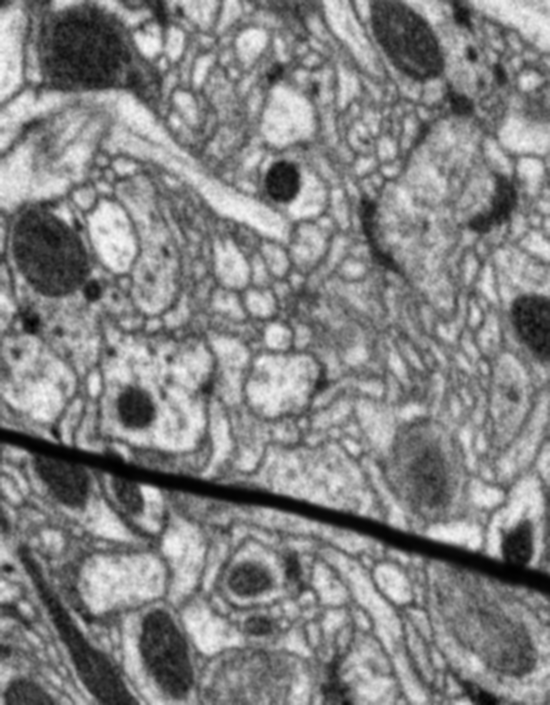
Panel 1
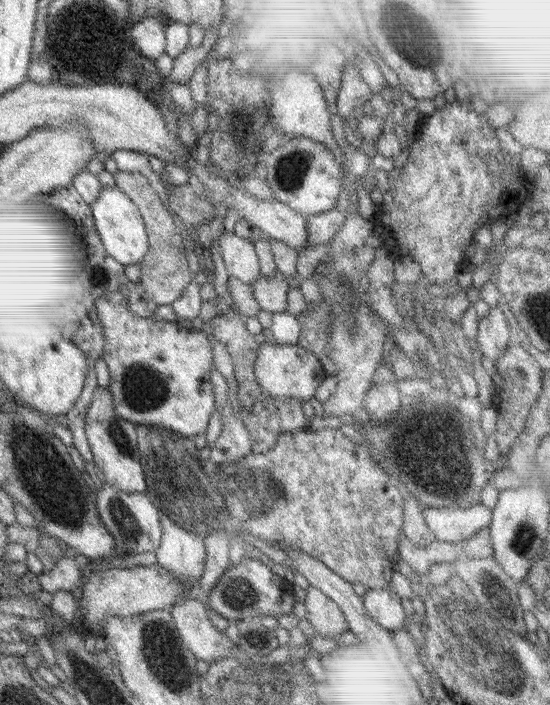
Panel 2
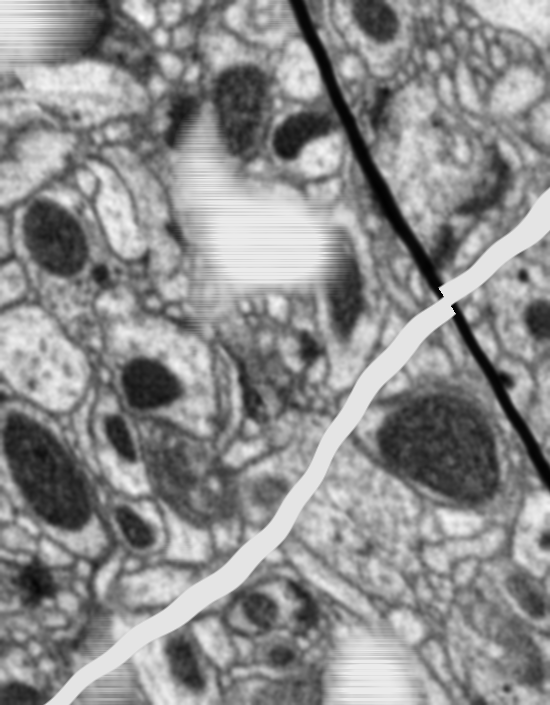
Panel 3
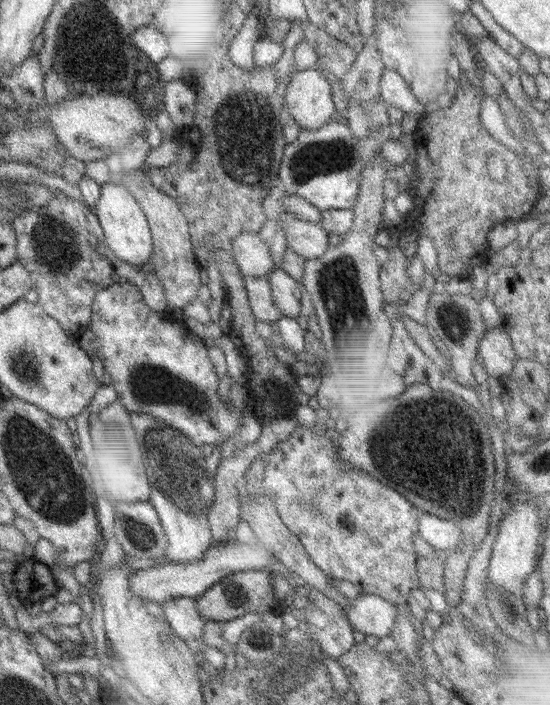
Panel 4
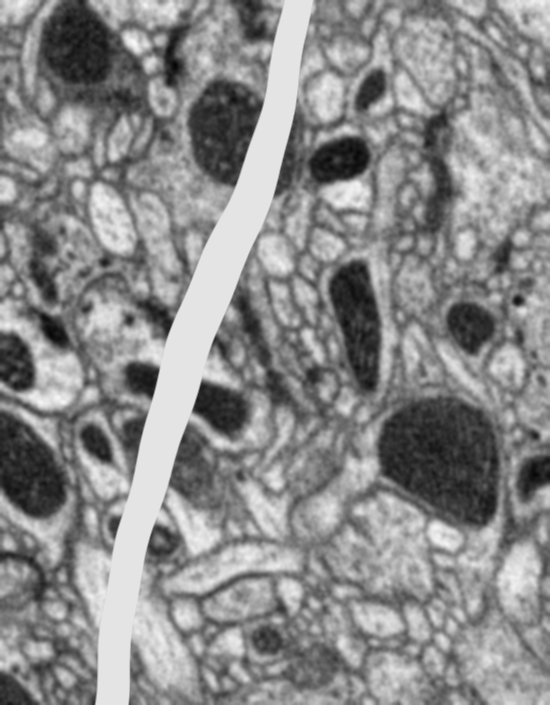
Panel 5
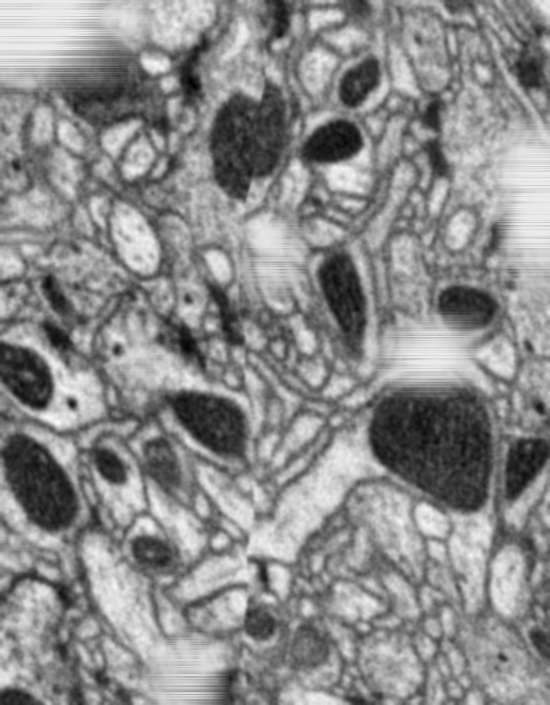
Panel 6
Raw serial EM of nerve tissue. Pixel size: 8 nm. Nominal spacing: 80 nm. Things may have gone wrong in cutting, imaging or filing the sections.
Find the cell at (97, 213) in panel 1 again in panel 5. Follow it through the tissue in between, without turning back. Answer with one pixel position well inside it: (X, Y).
(110, 220)

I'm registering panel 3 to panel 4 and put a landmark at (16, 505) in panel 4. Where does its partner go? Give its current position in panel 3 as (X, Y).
(17, 505)

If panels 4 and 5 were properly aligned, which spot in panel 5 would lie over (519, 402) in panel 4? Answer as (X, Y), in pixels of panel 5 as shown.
(528, 404)

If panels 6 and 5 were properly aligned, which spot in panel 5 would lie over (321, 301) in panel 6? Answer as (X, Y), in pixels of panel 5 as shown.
(334, 318)

